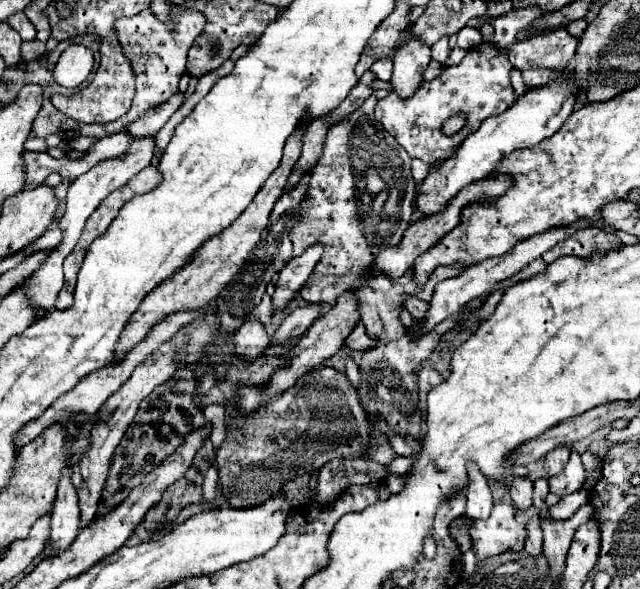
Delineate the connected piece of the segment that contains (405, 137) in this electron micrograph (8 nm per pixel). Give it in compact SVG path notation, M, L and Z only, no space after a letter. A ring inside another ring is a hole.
M483 42L475 48L469 48L465 58L457 66L445 66L441 76L431 82L423 82L413 96L401 98L397 92L387 94L387 98L379 100L375 106L375 118L383 124L383 128L409 152L411 158L419 158L427 164L433 160L443 160L449 156L449 148L453 144L461 144L471 132L475 132L481 122L489 116L501 114L515 100L513 86L509 82L509 58L505 50L495 48L489 42ZM455 114L463 114L465 126L453 134L443 134L443 122Z

